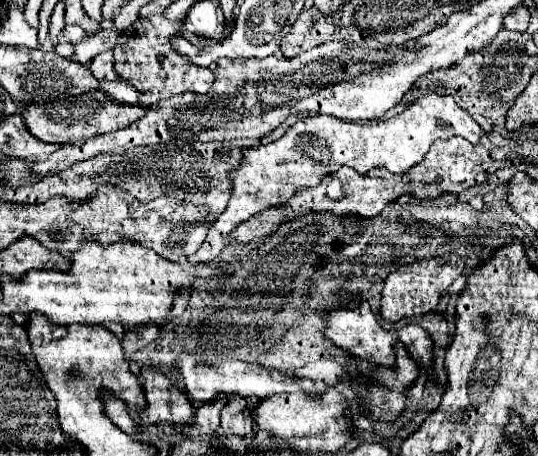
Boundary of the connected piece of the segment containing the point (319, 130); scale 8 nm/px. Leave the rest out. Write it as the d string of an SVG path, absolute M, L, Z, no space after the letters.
M437 93L421 97L401 115L379 123L341 123L331 115L301 117L281 139L245 151L243 163L231 173L233 195L225 213L213 223L199 250L187 259L191 264L209 263L221 253L222 246L229 243L229 233L237 223L243 223L249 215L285 203L295 191L317 186L325 175L335 173L343 165L355 169L359 175L365 175L375 167L385 167L393 175L403 175L423 161L433 141L451 135L461 135L469 143L477 143L481 127L453 97Z

